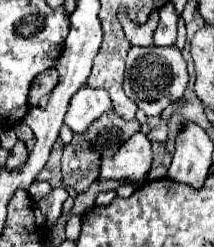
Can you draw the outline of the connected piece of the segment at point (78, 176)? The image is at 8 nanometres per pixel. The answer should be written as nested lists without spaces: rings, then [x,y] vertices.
[[[110,111],[110,115],[102,115],[100,119],[96,119],[96,123],[92,123],[84,133],[74,135],[74,139],[64,147],[64,155],[62,155],[64,185],[74,187],[78,193],[84,193],[96,181],[102,157],[108,157],[108,155],[116,153],[120,149],[120,145],[136,131],[140,131],[140,123],[136,119],[124,121],[114,111]]]

